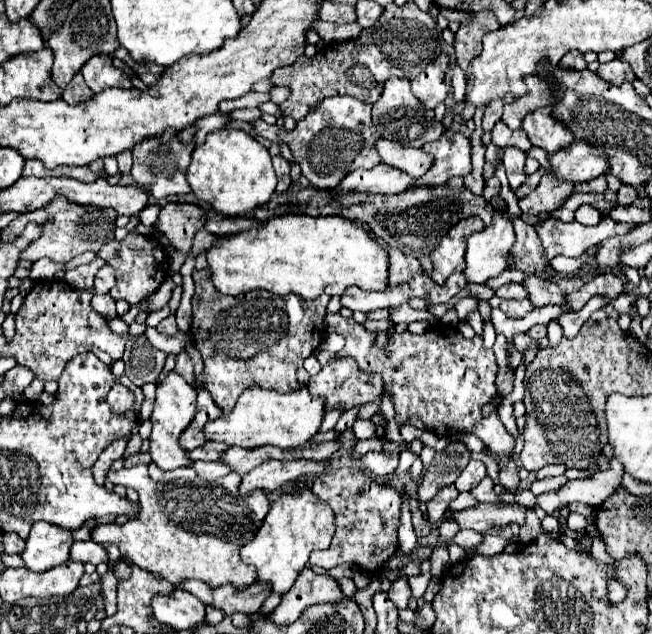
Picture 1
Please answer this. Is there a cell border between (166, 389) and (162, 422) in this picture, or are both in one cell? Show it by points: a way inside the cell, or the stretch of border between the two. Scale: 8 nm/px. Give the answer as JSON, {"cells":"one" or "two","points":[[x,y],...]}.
{"cells":"one","points":[[167,406]]}

